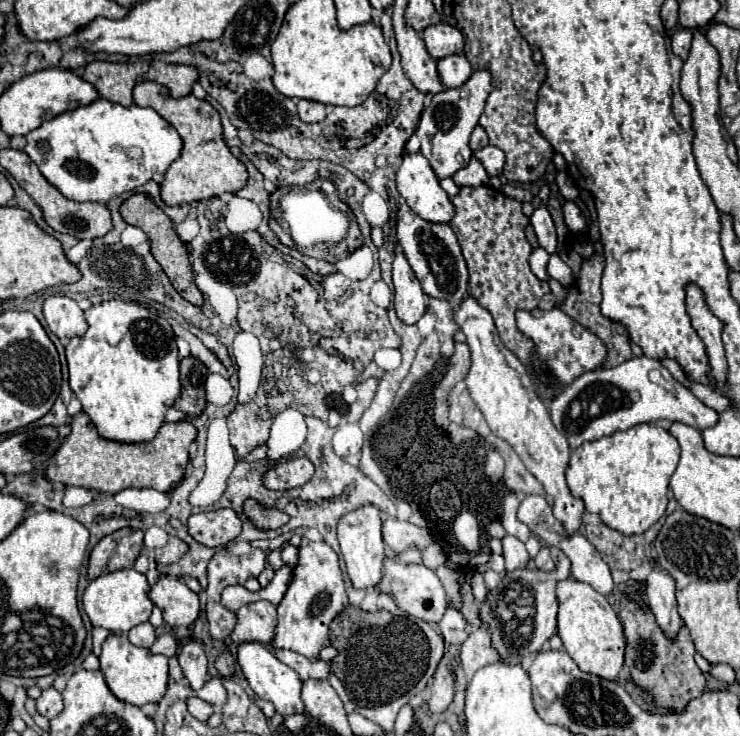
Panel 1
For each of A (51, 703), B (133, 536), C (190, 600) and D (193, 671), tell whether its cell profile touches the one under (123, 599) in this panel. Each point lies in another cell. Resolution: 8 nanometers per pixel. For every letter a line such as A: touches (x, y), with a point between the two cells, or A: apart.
A: apart
B: touches (110, 572)
C: touches (149, 597)
D: apart

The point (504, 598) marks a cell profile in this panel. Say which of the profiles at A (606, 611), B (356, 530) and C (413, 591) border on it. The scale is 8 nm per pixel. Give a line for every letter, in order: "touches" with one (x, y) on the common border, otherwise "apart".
A: touches (557, 601)
B: apart
C: apart

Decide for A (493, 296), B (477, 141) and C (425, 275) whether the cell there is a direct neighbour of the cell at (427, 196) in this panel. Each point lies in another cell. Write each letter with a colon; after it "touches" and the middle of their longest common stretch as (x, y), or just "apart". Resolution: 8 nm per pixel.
A: touches (453, 210)
B: apart
C: touches (420, 216)

